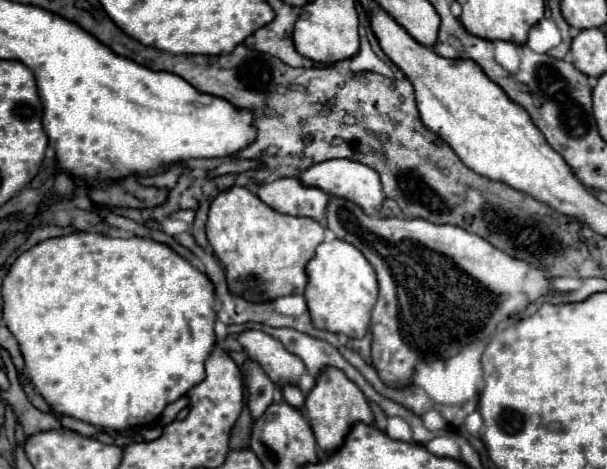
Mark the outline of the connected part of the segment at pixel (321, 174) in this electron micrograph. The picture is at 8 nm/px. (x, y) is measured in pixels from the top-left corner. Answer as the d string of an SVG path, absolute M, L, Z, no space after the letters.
M329 160L329 162L319 162L319 164L313 164L311 168L307 168L299 180L305 184L305 186L315 186L315 188L321 188L323 192L327 194L333 194L333 196L339 196L339 198L347 198L351 202L355 202L357 206L363 208L365 214L373 216L379 212L379 208L383 206L383 200L385 200L385 192L383 192L383 186L381 186L381 180L379 180L379 174L361 164L361 162L353 162L353 160Z

